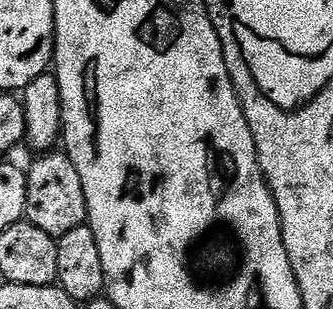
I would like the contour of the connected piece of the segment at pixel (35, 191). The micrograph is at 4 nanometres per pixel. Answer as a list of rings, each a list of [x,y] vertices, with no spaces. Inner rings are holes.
[[[43,154],[31,167],[28,167],[30,189],[26,206],[28,222],[55,237],[64,236],[72,229],[83,226],[90,213],[90,207],[86,203],[84,181],[76,165],[71,161],[69,154],[58,154]]]

